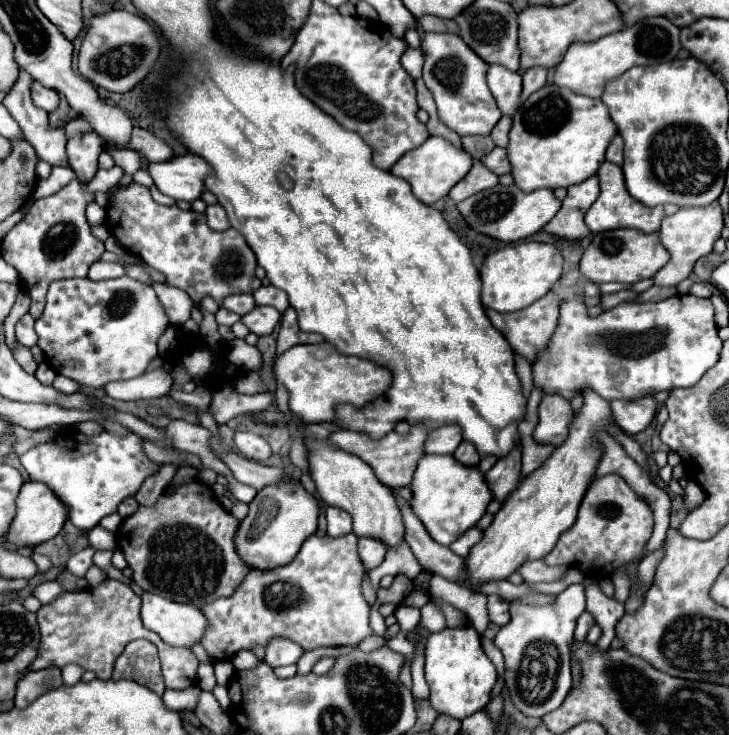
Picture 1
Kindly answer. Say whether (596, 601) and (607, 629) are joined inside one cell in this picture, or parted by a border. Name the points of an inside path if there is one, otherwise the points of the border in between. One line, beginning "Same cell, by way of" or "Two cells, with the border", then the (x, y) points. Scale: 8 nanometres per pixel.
Same cell, by way of (605, 614)

